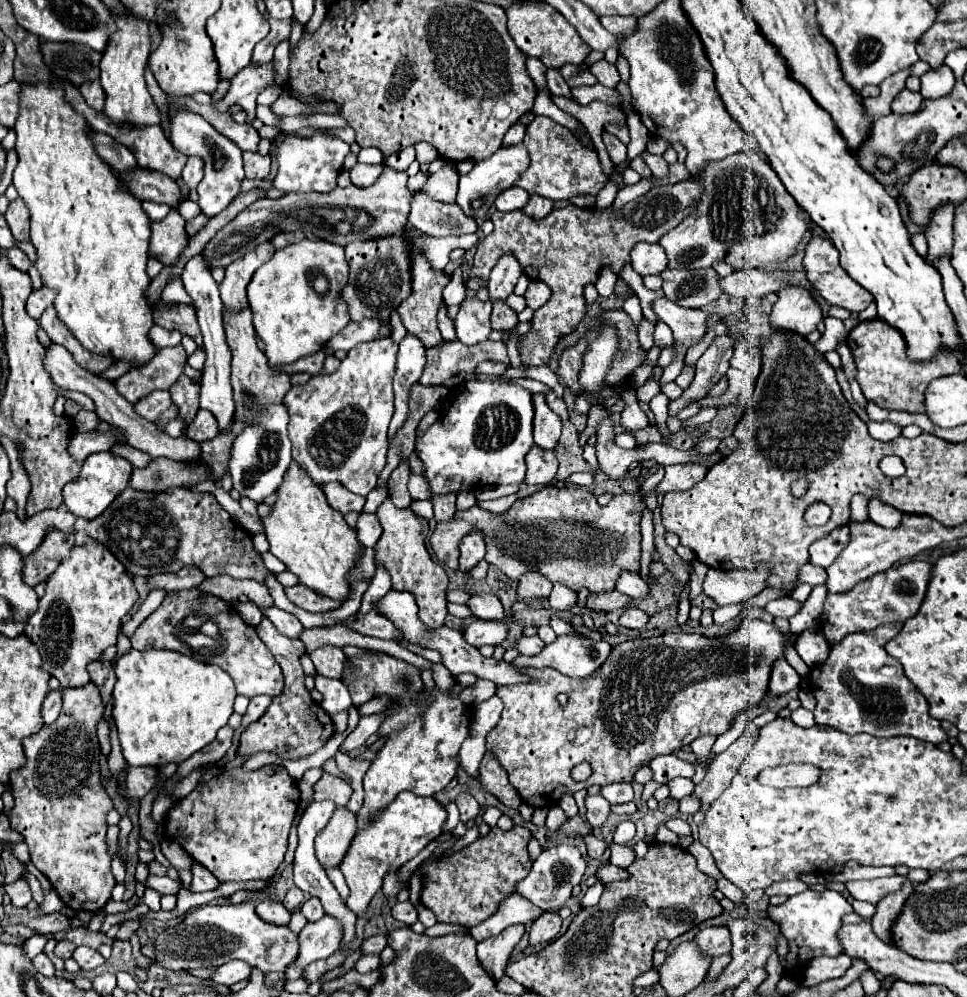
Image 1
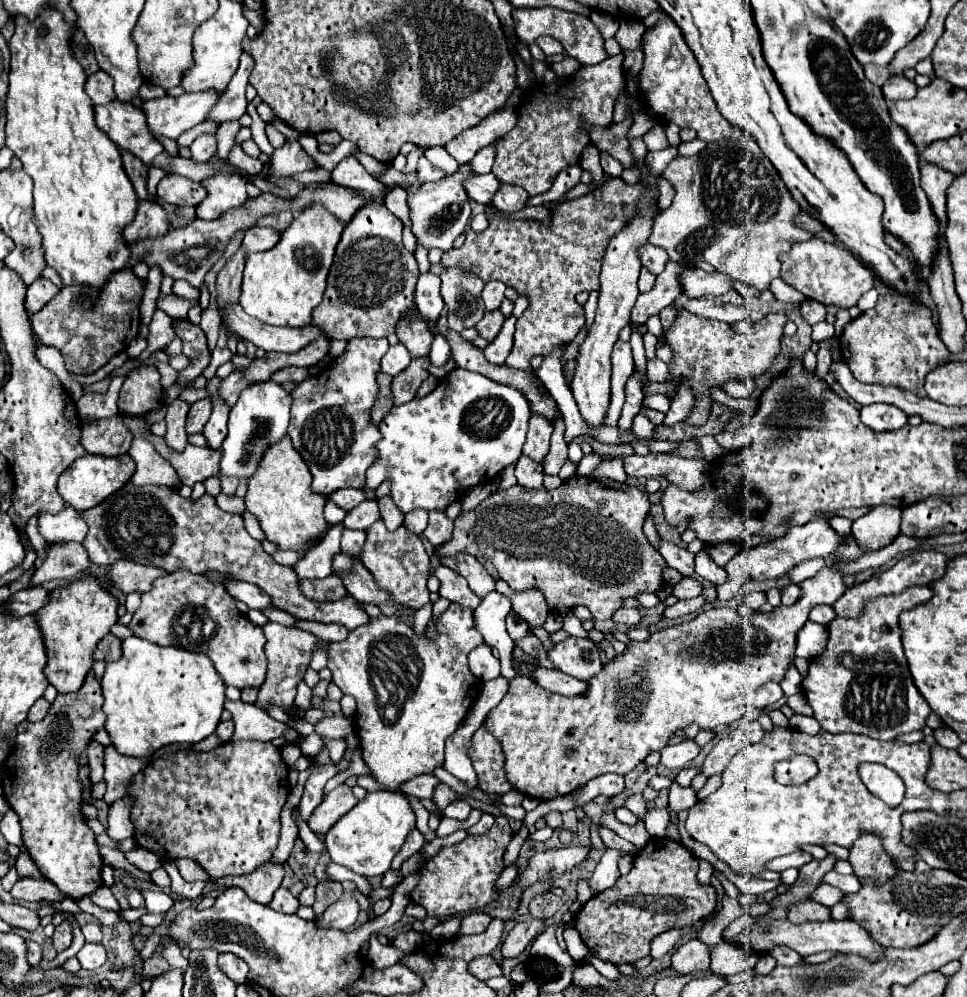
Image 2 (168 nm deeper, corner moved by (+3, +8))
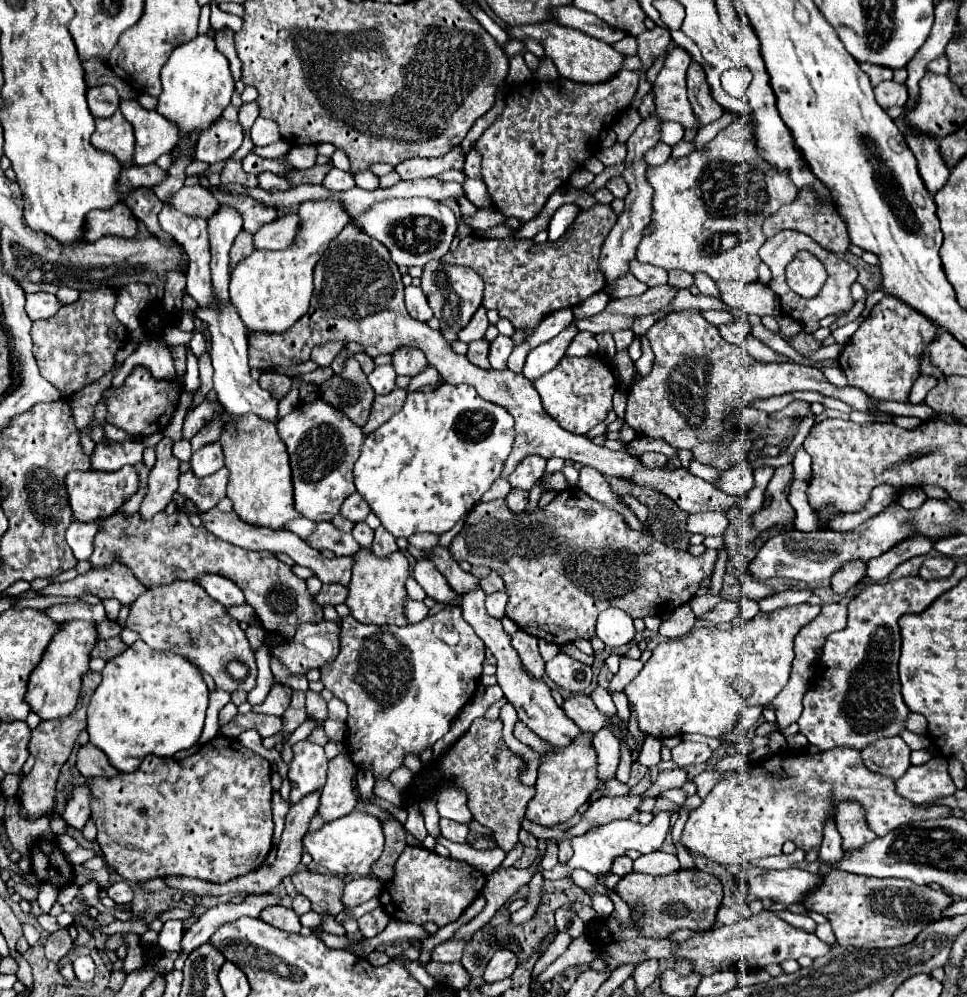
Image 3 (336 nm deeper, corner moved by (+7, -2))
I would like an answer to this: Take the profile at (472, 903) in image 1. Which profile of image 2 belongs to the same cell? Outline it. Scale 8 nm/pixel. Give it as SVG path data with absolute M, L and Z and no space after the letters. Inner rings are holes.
M499 816L493 828L479 836L467 836L461 844L443 848L433 860L427 860L421 872L421 882L411 892L411 900L421 904L429 916L449 916L473 908L483 908L499 894L495 890L497 878L505 868L503 854L513 838L513 830L505 816Z

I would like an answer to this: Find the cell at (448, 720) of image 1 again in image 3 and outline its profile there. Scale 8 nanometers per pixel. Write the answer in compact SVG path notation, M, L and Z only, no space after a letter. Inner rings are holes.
M445 608L407 626L367 626L351 616L341 618L341 650L333 662L321 668L321 682L349 708L345 744L351 752L351 760L359 768L371 770L375 776L389 778L395 768L403 766L405 754L421 754L425 748L433 746L449 732L451 720L469 702L469 698L473 698L481 678L483 660L485 644L463 620L461 608Z

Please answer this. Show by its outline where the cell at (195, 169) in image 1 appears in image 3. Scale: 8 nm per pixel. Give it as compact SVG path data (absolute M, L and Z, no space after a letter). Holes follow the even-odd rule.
M217 118L217 122L207 128L197 140L197 160L205 164L215 164L229 160L243 142L243 128L239 122L229 122Z

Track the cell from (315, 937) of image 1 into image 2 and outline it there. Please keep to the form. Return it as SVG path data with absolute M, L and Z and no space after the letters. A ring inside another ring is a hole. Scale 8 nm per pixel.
M343 882L343 896L339 902L331 904L321 916L315 916L315 924L319 928L337 928L337 930L347 930L355 924L357 914L359 914L359 904L351 896L355 884L353 882Z

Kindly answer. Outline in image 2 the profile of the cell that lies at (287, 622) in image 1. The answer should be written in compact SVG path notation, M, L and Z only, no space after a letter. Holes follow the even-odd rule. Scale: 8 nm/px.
M227 582L225 584L227 592L237 598L237 600L243 600L249 608L255 608L255 610L267 610L267 608L273 608L271 606L271 598L267 598L267 594L263 594L263 590L259 590L255 584L249 584L249 582Z

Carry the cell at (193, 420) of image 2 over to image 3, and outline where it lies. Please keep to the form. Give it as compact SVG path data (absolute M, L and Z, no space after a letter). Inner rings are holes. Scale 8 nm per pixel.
M203 400L195 410L187 412L185 426L183 426L183 438L193 438L205 424L213 422L215 416L221 416L223 421L220 443L225 457L225 467L229 470L229 482L227 482L227 498L233 502L233 510L239 514L241 520L247 520L249 524L267 526L267 528L283 528L285 522L299 518L299 514L293 508L293 486L291 486L291 468L289 468L289 456L285 450L283 440L277 434L277 426L269 420L259 420L255 414L237 416L235 420L230 418L225 408L219 404L219 400ZM232 425L236 426L235 433Z

